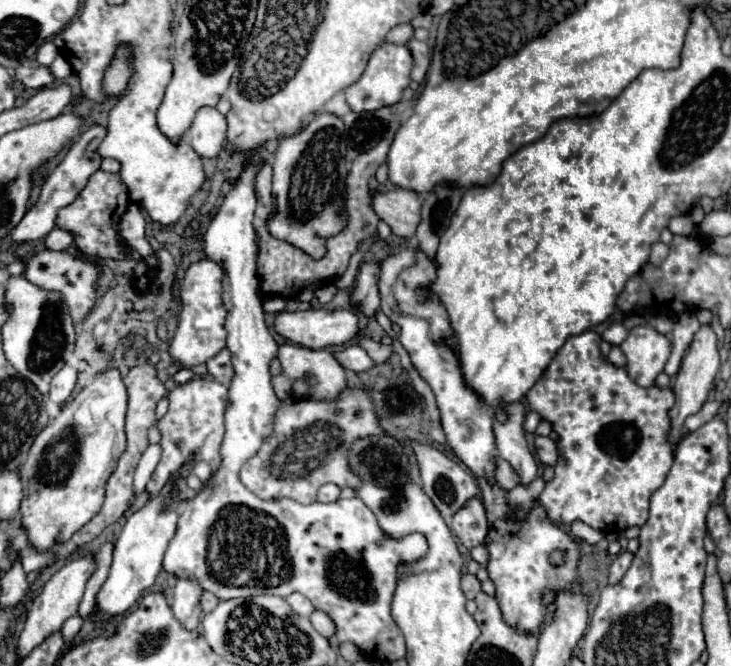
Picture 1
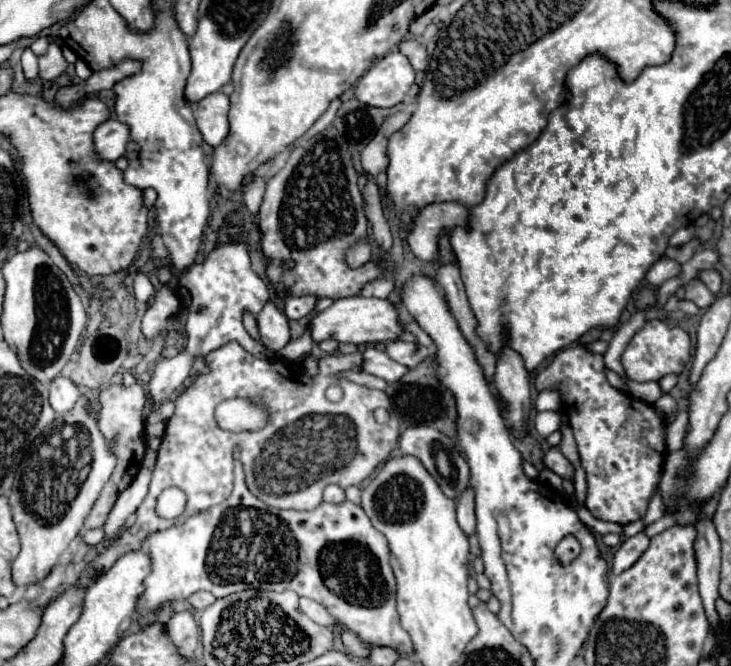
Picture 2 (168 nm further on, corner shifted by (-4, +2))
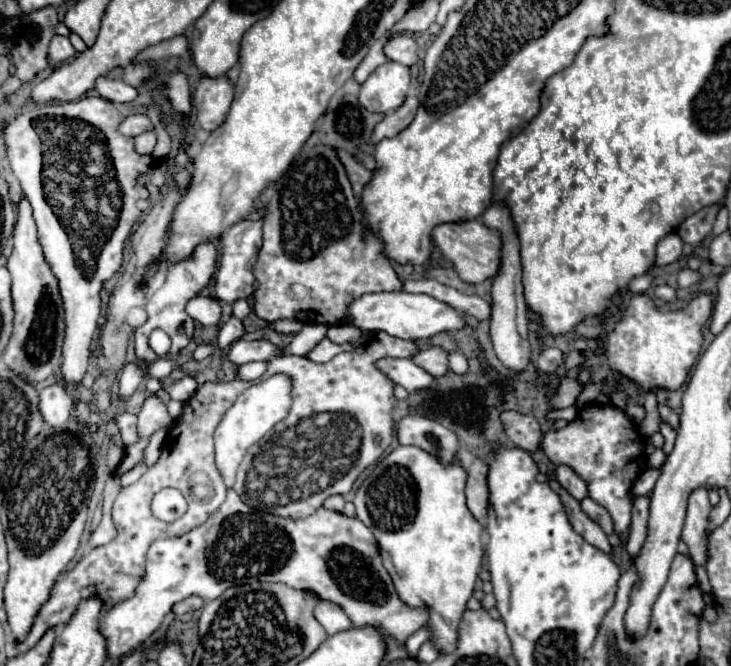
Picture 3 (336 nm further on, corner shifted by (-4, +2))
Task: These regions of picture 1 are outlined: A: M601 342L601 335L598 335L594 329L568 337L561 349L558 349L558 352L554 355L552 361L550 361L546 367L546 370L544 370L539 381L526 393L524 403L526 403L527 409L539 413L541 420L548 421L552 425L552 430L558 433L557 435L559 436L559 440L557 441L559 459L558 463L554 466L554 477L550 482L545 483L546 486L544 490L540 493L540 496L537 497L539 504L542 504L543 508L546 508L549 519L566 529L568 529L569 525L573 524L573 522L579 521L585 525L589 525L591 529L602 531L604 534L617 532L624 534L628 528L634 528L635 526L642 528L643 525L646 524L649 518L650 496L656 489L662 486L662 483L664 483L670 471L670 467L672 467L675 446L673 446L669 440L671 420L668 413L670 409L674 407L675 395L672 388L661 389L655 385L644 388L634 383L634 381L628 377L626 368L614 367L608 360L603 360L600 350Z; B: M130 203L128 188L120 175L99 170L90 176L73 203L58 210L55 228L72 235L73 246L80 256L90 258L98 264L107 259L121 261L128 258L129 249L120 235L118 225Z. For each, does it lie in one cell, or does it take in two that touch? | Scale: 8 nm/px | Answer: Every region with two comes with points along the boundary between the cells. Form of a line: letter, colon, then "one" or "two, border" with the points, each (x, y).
A: one
B: one

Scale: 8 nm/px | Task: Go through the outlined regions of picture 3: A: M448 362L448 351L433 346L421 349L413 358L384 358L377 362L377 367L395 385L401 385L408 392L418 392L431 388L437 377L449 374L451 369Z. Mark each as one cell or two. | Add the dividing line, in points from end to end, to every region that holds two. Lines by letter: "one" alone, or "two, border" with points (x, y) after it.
A: two, border (411, 360), (421, 366), (435, 379)

